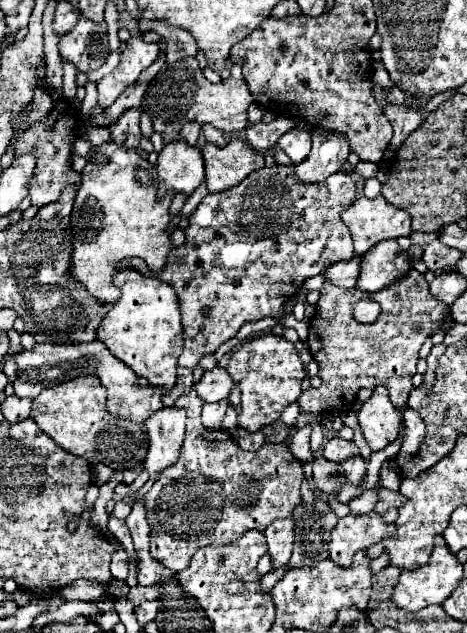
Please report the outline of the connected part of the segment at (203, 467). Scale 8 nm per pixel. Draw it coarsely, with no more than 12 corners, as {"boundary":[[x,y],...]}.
{"boundary":[[196,393],[176,465],[142,497],[150,555],[200,547],[290,517],[304,463],[288,439],[244,451],[204,429]]}

